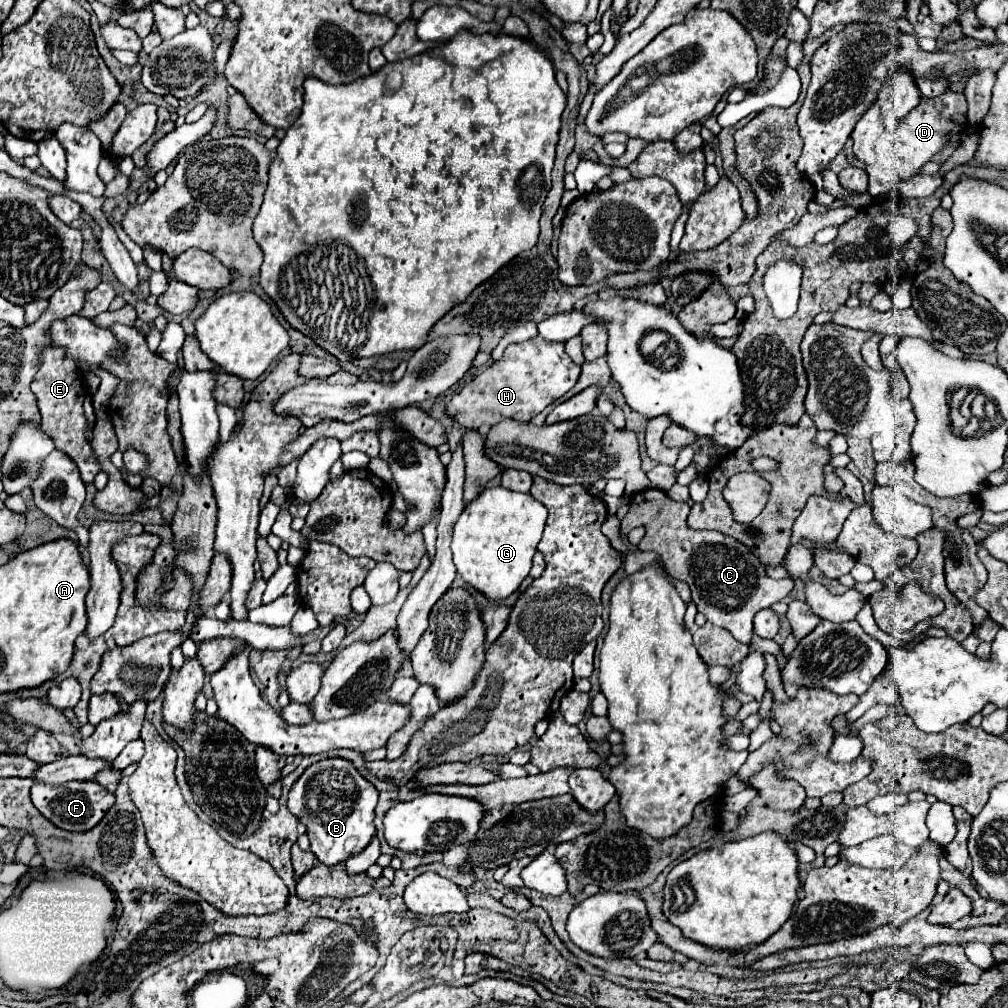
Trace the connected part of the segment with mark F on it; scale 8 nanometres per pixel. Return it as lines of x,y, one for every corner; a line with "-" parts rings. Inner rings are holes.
77,780
67,782
65,786
47,786
43,782
35,782
35,786
31,788
31,800
35,808
47,820
51,820
51,824
69,832
85,832
95,828
99,820
103,820
103,816
115,804
115,796
107,792
103,786
95,782
77,782

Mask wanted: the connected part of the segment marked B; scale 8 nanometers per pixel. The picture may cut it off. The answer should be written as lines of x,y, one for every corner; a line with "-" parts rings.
327,758
309,766
289,792
289,812
301,820
311,840
311,852
321,864
335,866
359,854
375,836
373,810
379,792
365,780
357,768
343,758

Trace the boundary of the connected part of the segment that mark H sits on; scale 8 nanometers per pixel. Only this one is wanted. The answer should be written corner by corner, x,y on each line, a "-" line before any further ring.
537,334
527,342
507,346
501,360
493,362
483,374
465,384
461,392
445,404
445,414
455,420
455,428
465,430
477,430
481,424
495,426
505,418
527,422
571,390
580,373
581,368
573,364
565,352
565,342
549,342

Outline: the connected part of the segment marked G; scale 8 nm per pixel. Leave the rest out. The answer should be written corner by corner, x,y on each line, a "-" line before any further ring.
503,486
487,488
463,510
455,524
451,550
457,574
487,598
505,600
527,578
545,520
547,508
531,494
511,492

